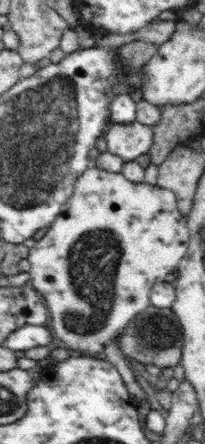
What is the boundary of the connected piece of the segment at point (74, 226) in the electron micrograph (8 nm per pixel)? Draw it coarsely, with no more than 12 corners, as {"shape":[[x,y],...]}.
{"shape":[[94,165],[30,279],[103,353],[185,257],[173,191]]}

